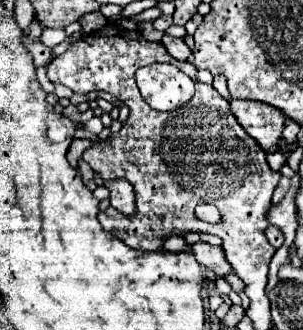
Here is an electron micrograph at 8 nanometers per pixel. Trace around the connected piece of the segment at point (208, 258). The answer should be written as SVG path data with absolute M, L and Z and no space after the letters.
M194 242L194 244L190 244L190 250L192 250L194 258L198 260L198 264L214 270L214 274L226 276L228 272L232 272L230 264L226 264L226 258L222 256L220 246L210 246L206 242Z

